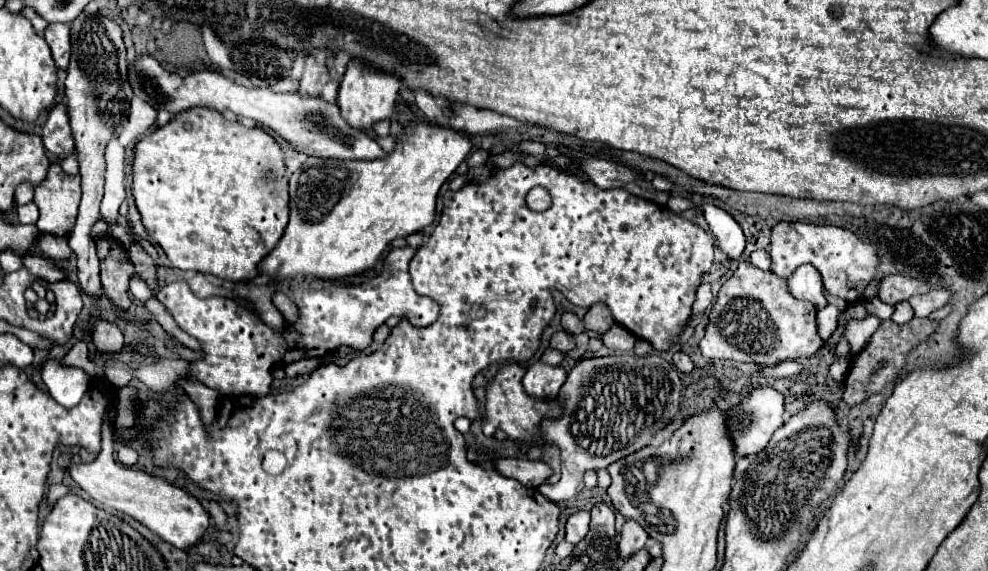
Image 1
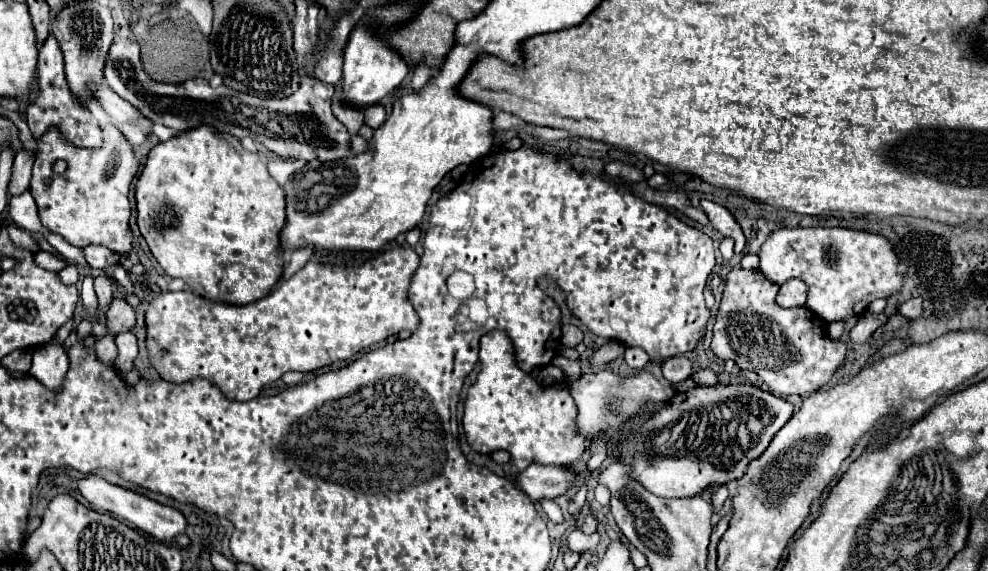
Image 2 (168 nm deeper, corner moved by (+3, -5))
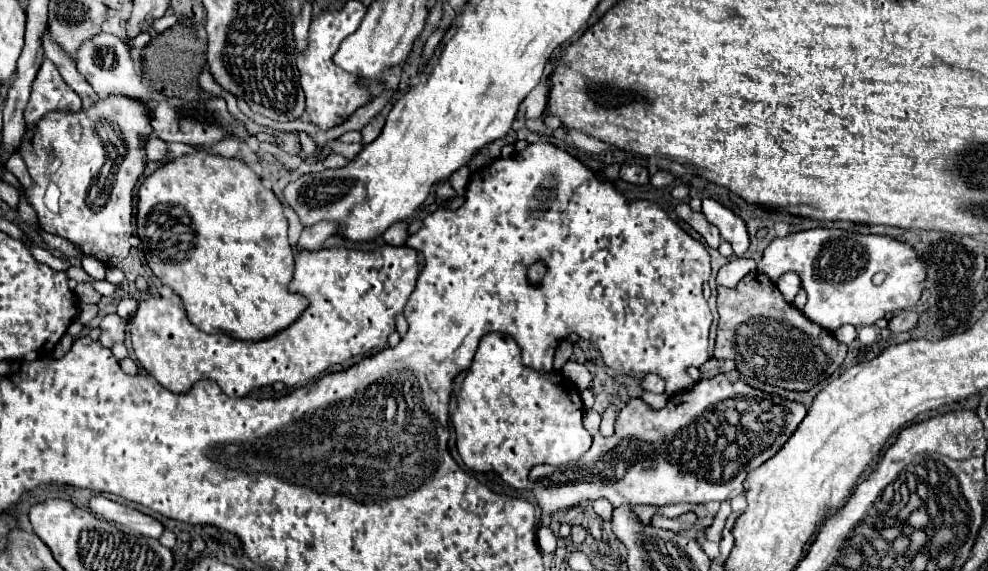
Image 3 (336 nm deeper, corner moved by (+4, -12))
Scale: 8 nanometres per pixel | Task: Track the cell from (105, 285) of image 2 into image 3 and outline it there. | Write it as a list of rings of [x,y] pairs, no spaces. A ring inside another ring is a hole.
[[[78,283],[78,287],[74,289],[76,291],[76,297],[80,303],[100,303],[102,295],[90,285],[90,283]]]

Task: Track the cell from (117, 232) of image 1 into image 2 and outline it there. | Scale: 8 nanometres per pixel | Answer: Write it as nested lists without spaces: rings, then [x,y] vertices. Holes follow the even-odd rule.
[[[115,124],[101,126],[103,144],[99,148],[77,148],[67,144],[55,128],[43,134],[43,140],[37,140],[33,178],[31,178],[31,194],[37,202],[39,218],[45,228],[63,236],[69,244],[85,248],[89,244],[101,244],[117,254],[127,254],[131,250],[131,204],[129,204],[129,188],[131,180],[139,170],[139,160],[133,154],[131,144],[125,140],[123,132]],[[65,160],[67,170],[63,174],[55,174],[55,182],[49,186],[43,184],[47,178],[53,178],[53,162]]]

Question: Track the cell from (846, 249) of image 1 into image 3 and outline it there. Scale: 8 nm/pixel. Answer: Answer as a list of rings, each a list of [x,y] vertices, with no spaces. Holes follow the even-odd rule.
[[[810,229],[774,239],[766,247],[758,271],[774,283],[784,273],[794,271],[808,293],[804,315],[828,331],[844,323],[872,325],[890,311],[912,309],[926,277],[922,261],[910,245],[884,235],[858,235],[842,229]],[[878,275],[884,279],[882,283],[876,283]]]

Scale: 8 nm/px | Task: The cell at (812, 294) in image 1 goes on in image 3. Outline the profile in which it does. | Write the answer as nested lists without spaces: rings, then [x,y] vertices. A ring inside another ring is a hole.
[[[786,273],[786,275],[782,275],[782,279],[778,279],[778,289],[782,291],[782,295],[784,295],[784,299],[788,301],[788,303],[792,303],[794,301],[794,297],[798,295],[798,291],[800,291],[800,281],[798,281],[798,275],[792,275],[792,273]]]

